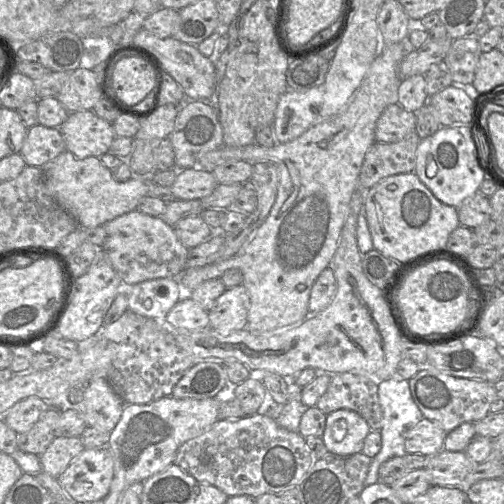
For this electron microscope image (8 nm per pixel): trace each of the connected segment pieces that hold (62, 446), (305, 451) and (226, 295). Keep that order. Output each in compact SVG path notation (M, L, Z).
M58 437L39 455L43 472L57 477L85 450L80 437Z
M259 414L218 420L201 435L183 443L177 450L175 465L197 481L213 485L228 497L246 495L256 498L266 493L280 494L299 486L315 461L306 439L299 432L279 426L276 420Z
M245 287L227 289L208 311L209 326L221 333L230 333L247 327L250 299Z

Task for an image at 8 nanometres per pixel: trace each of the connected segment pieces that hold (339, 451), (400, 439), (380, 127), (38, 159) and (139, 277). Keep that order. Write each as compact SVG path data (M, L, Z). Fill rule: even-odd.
M339 409L327 415L322 439L329 454L350 456L362 451L370 431L367 421L360 414Z
M394 378L383 380L378 385L378 398L382 410L382 422L379 430L382 447L380 452L372 458L365 486L378 482L378 470L381 464L393 457L403 457L407 454L404 446L404 433L424 418L412 398L408 380L397 380Z
M398 103L388 105L380 115L375 128L375 141L392 143L415 131L416 115Z
M37 124L28 128L19 154L27 166L42 168L64 151L66 144L60 129Z
M138 210L123 214L105 225L107 238L102 249L111 266L127 288L146 280L178 278L186 269L189 249L178 239L174 226L168 225L161 217L153 217Z

